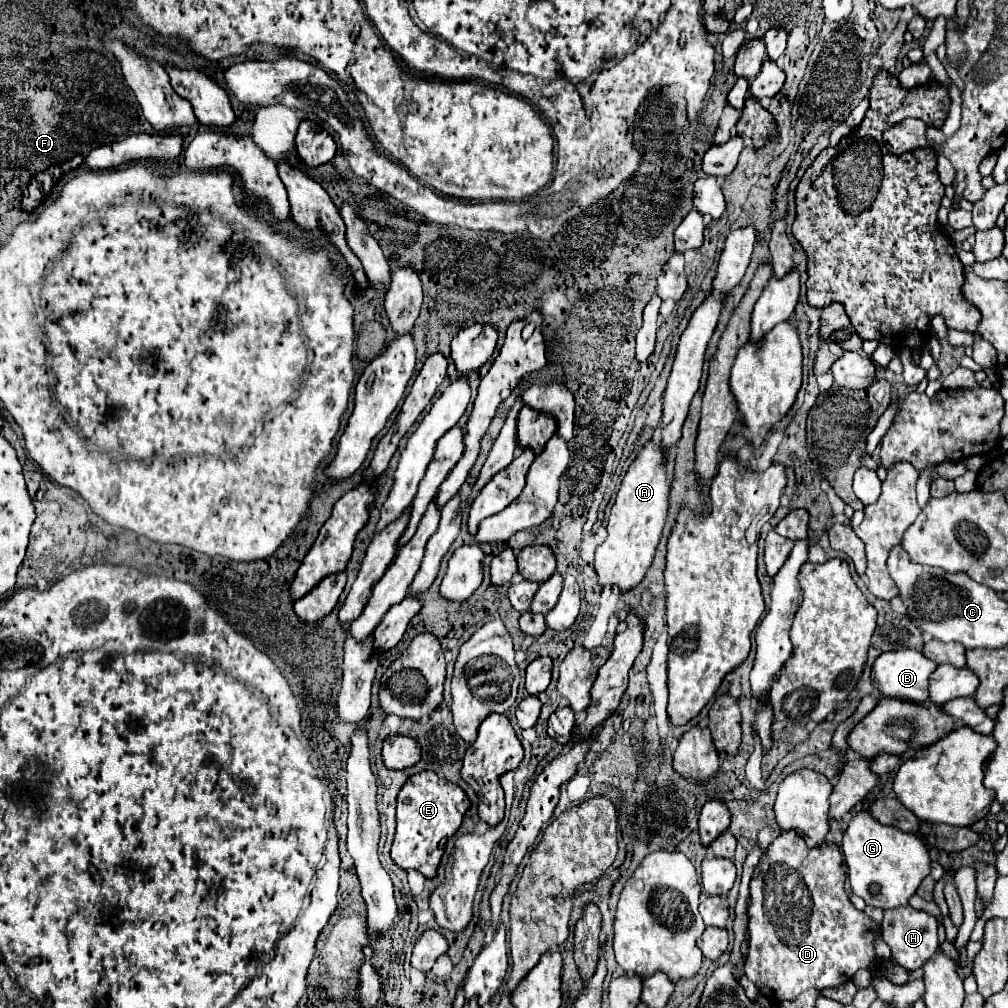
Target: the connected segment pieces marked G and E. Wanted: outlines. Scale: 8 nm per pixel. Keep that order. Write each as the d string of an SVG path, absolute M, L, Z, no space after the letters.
M868 809L858 811L848 829L844 831L842 853L848 863L848 881L856 895L860 895L866 905L880 909L906 907L908 899L916 893L922 879L930 873L930 853L924 841L914 833L904 833L890 825L880 825Z
M422 771L412 775L398 793L398 813L396 813L396 835L392 843L392 859L402 869L416 869L424 877L434 877L444 845L452 837L464 813L470 809L468 795L454 783L440 779L434 771Z

